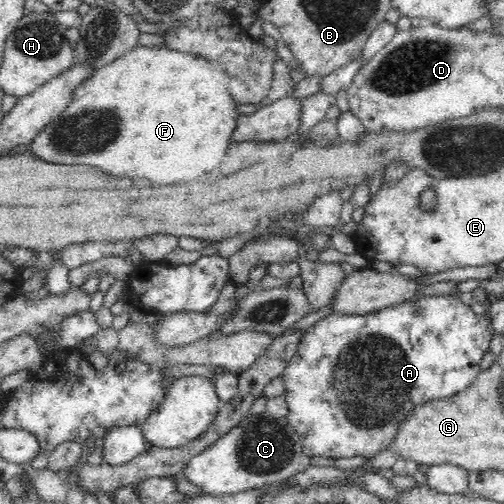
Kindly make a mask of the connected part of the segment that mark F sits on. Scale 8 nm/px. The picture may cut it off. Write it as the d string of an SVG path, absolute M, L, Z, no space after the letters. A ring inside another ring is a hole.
M136 46L129 51L123 52L114 62L97 70L95 76L81 87L81 90L75 95L74 103L49 126L46 126L36 138L30 143L30 152L36 158L44 162L54 164L88 164L88 166L96 166L102 168L108 174L114 176L146 176L146 178L170 178L172 182L178 178L198 178L200 174L218 168L230 146L234 144L234 134L238 131L238 119L243 114L240 112L240 105L233 96L231 90L231 77L226 69L217 69L213 66L213 62L208 57L194 55L194 53L180 52L178 49L169 49L168 47L145 47ZM122 132L122 138L114 138L114 134Z

